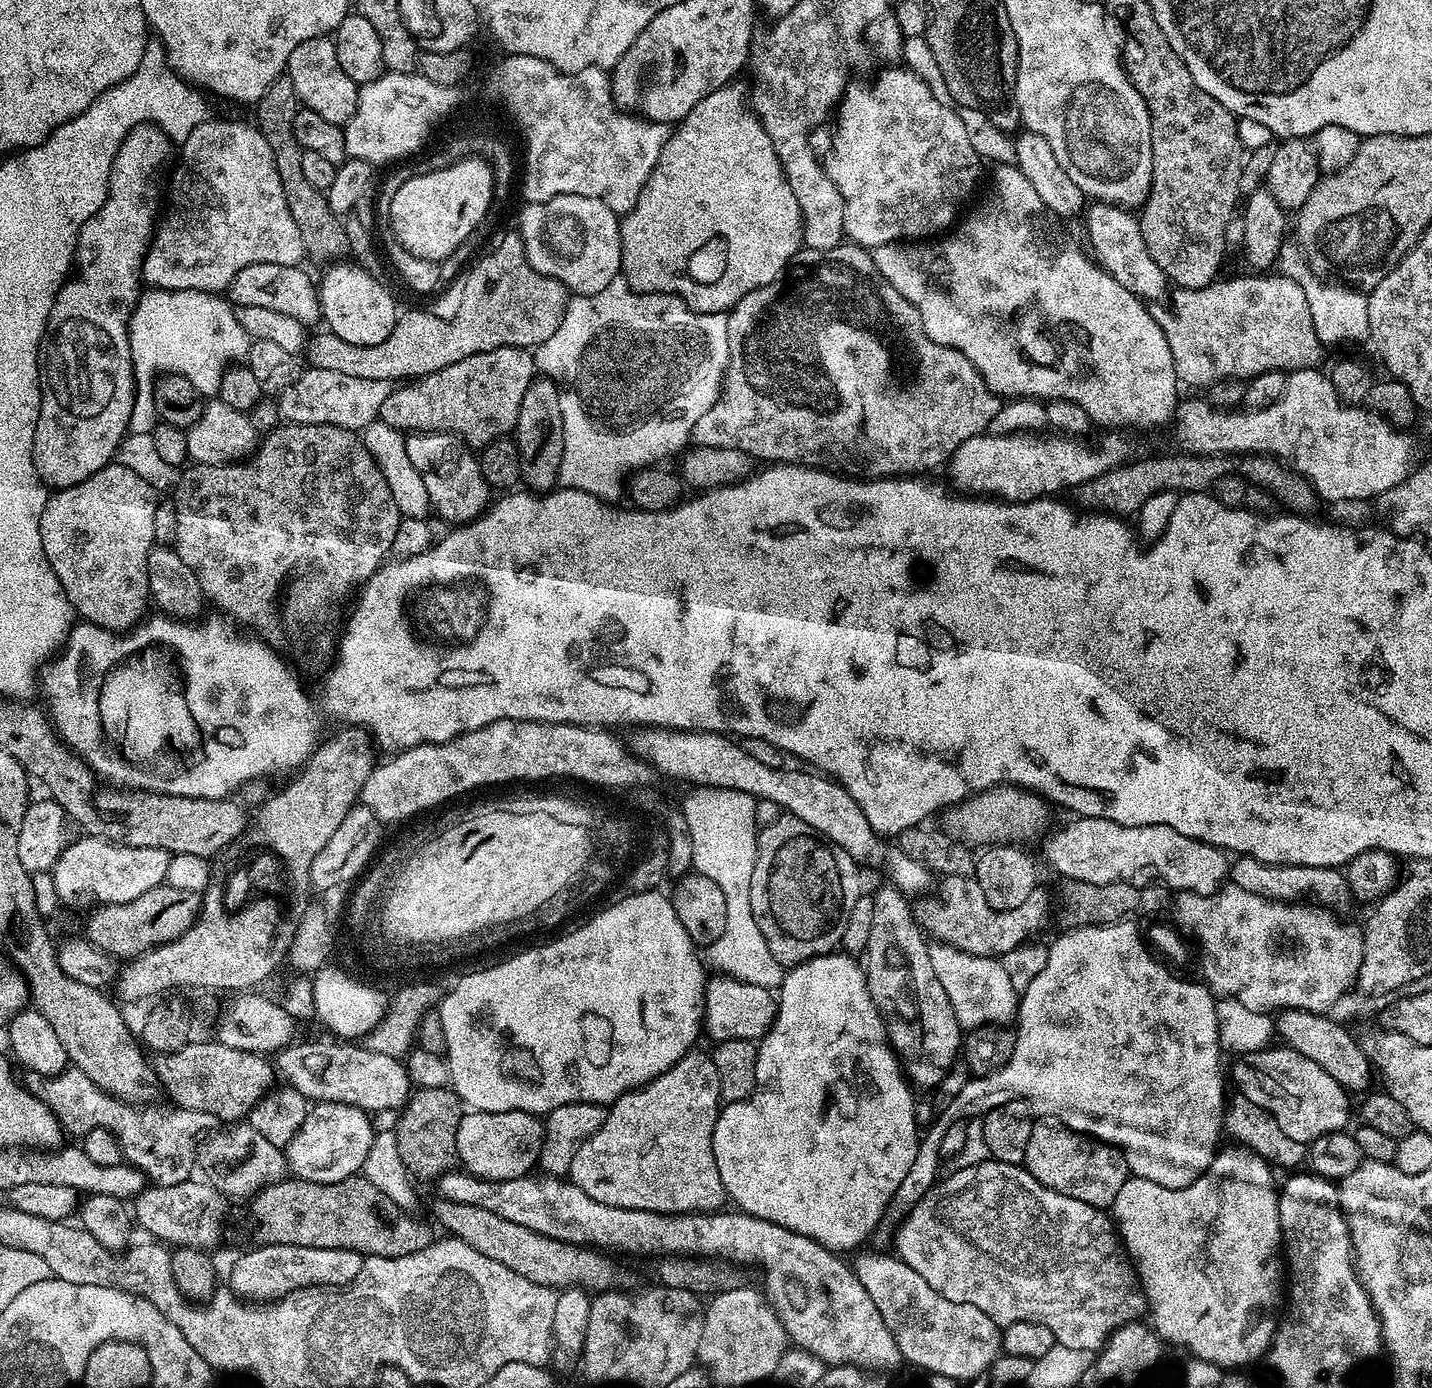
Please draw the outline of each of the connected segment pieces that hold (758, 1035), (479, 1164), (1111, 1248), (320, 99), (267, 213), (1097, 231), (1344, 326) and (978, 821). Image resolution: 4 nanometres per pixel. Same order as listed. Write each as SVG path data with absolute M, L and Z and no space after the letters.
M723 974L713 975L705 983L702 1026L715 1043L722 1041L761 1041L776 1021L777 1001L771 988L742 983Z
M465 1111L456 1143L463 1171L479 1180L513 1180L529 1175L540 1159L544 1127L541 1117L531 1112Z
M988 1159L981 1164L957 1167L956 1170L957 1172L948 1180L949 1186L952 1187L948 1196L936 1196L937 1193L931 1190L911 1209L912 1225L922 1241L922 1246L917 1243L912 1247L912 1253L904 1257L906 1263L917 1271L930 1287L942 1294L943 1298L976 1306L1004 1326L1014 1322L1038 1322L1042 1326L1050 1326L1056 1343L1070 1346L1070 1350L1086 1350L1093 1354L1099 1353L1108 1338L1122 1326L1139 1321L1143 1317L1140 1315L1145 1315L1146 1301L1144 1290L1140 1287L1140 1277L1136 1275L1135 1267L1128 1253L1125 1252L1117 1229L1107 1211L1090 1206L1086 1202L1078 1202L1078 1198L1066 1198L1042 1186L1032 1177L1027 1168L1019 1164L1003 1164L997 1160Z
M319 36L302 42L302 46L294 46L286 75L290 78L290 82L294 82L296 98L301 105L314 110L314 114L326 118L326 122L343 126L354 114L358 86L353 80L346 78L342 66L338 66L335 39Z
M209 118L179 145L180 165L172 176L172 204L176 208L163 209L143 258L142 280L149 289L220 294L231 284L234 274L246 270L246 266L299 265L300 259L305 259L302 238L294 218L290 218L270 146L260 129L248 124Z
M1103 202L1089 203L1083 216L1084 228L1088 231L1088 244L1092 247L1091 255L1095 263L1110 273L1114 282L1118 282L1118 286L1130 290L1130 294L1134 294L1141 301L1163 301L1160 299L1163 298L1164 291L1165 296L1169 291L1170 281L1158 266L1158 262L1150 258L1150 250L1146 250L1146 242L1142 242L1139 219L1125 208Z
M1290 250L1282 251L1278 264L1279 267L1284 267L1281 268L1283 275L1291 277L1296 283L1300 284L1306 294L1306 302L1310 306L1312 326L1321 345L1344 344L1347 340L1360 340L1368 336L1368 297L1363 291L1353 290L1348 286L1331 288L1330 285L1323 284L1320 281L1323 279L1313 275L1305 257L1296 250L1293 250L1293 252L1290 252Z
M1015 786L988 788L968 797L962 803L945 811L943 835L958 838L965 846L1011 845L1018 840L1028 840L1035 832L1040 832L1048 824L1053 809L1043 796Z

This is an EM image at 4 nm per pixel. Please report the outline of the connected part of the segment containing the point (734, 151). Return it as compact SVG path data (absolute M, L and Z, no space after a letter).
M729 82L724 87L714 90L686 118L675 125L669 135L666 146L638 198L638 202L620 220L620 270L622 279L636 292L658 292L666 296L679 296L685 306L695 312L727 313L750 290L766 286L770 282L785 275L789 264L796 258L804 244L804 215L798 206L798 198L794 198L794 190L790 190L790 182L784 179L784 171L780 159L776 156L774 142L770 142L770 134L762 126L762 122L752 111L750 96L740 82Z

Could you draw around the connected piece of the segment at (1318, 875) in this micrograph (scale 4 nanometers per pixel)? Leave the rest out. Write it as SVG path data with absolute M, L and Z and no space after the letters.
M1240 856L1230 864L1230 880L1235 887L1246 890L1250 894L1258 894L1267 900L1300 902L1308 895L1317 905L1323 906L1333 913L1344 914L1354 904L1354 893L1348 885L1348 877L1340 868L1303 868L1293 864L1263 864L1252 856Z

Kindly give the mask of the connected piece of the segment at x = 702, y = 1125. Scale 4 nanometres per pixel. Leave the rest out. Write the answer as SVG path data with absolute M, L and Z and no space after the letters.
M707 1051L687 1052L670 1070L642 1088L622 1094L612 1101L600 1129L578 1144L572 1159L571 1183L577 1184L594 1202L626 1210L646 1210L665 1214L707 1214L725 1207L726 1193L714 1162L712 1135L722 1107L718 1074Z

